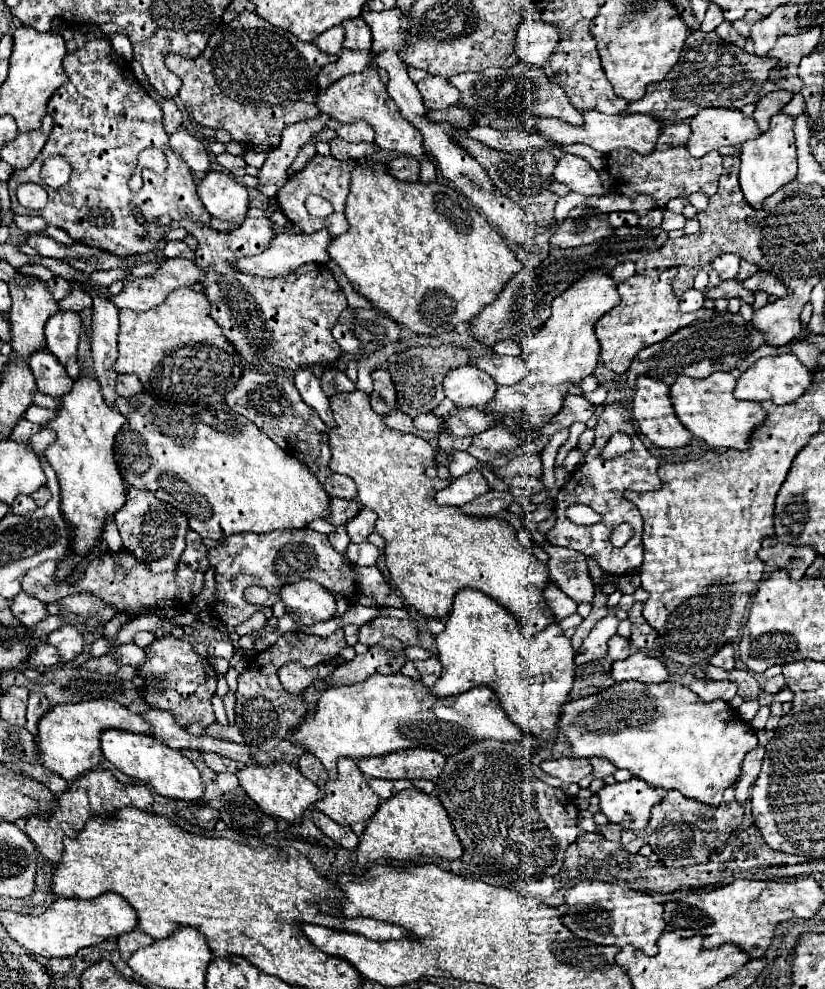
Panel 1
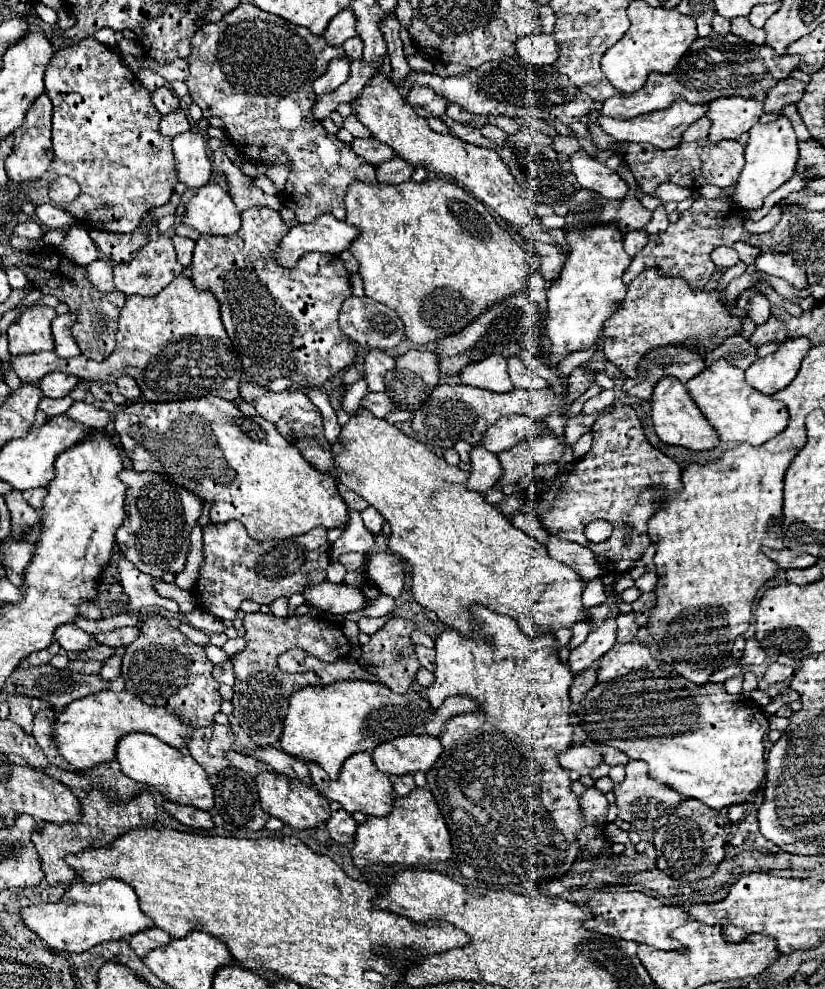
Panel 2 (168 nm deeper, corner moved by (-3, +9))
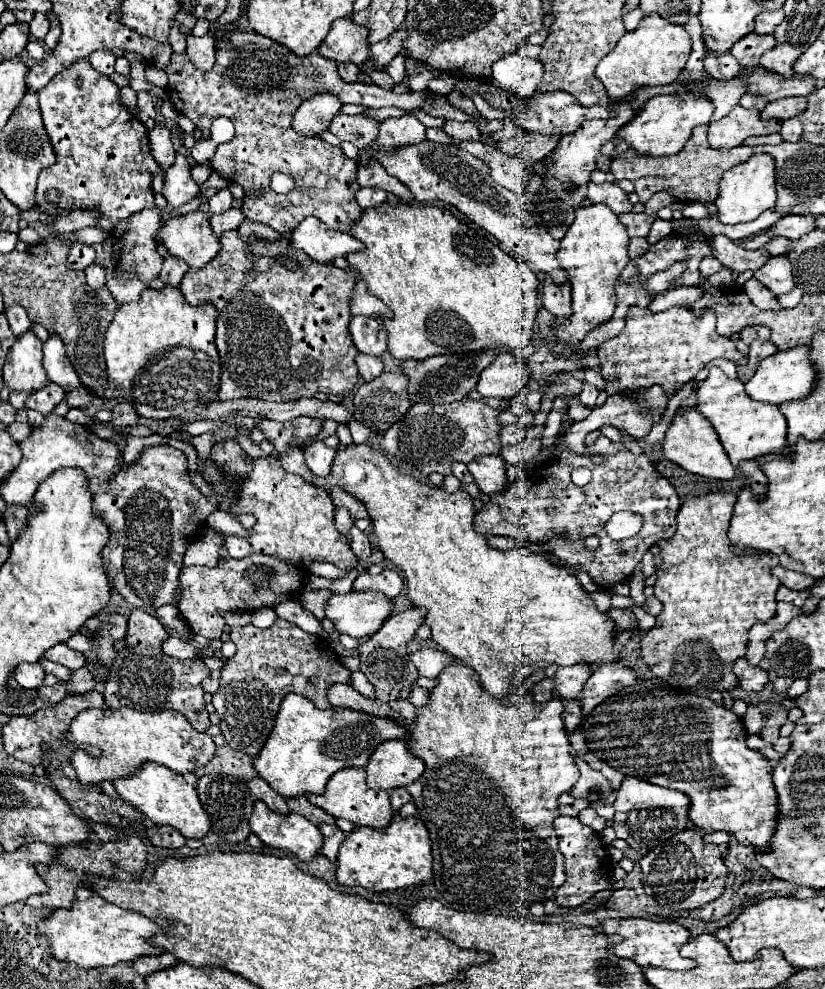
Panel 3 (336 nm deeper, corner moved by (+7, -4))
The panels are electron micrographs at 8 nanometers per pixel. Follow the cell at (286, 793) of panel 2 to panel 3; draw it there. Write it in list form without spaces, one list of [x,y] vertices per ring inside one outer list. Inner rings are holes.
[[[260,800],[254,802],[250,828],[266,846],[290,850],[304,862],[318,854],[322,846],[322,834],[316,824],[294,812],[276,814]]]

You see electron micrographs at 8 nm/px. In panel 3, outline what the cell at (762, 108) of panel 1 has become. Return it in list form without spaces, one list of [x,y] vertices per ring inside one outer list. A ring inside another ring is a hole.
[[[794,96],[794,98],[782,98],[778,102],[768,102],[766,108],[760,112],[762,120],[788,120],[792,116],[798,116],[806,108],[808,100],[804,96]]]

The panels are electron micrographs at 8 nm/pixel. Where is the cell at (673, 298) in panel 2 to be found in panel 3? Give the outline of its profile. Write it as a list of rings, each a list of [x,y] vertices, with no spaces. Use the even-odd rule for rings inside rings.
[[[632,306],[626,316],[626,328],[612,340],[598,346],[598,358],[600,358],[600,374],[606,380],[606,392],[608,394],[630,394],[640,390],[642,386],[662,386],[668,394],[674,394],[680,382],[692,380],[710,360],[714,358],[728,358],[736,364],[744,362],[744,356],[734,348],[734,342],[730,338],[724,338],[716,332],[716,314],[708,308],[702,310],[700,316],[692,308],[668,308],[664,312],[650,312],[650,308],[638,308]],[[656,336],[668,336],[668,346],[660,346],[660,340]]]

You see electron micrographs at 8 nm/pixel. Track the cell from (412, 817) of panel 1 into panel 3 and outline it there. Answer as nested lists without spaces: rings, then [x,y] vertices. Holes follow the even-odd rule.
[[[394,814],[390,826],[384,830],[354,828],[340,846],[336,878],[342,886],[362,886],[374,892],[408,888],[429,881],[432,878],[432,847],[426,826],[416,816],[402,818]]]

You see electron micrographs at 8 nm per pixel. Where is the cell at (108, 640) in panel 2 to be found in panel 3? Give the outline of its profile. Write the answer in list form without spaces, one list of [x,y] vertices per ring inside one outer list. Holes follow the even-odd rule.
[[[76,634],[76,636],[72,636],[68,642],[66,642],[70,648],[74,648],[74,650],[78,650],[78,652],[82,652],[84,656],[86,654],[90,654],[92,652],[92,648],[94,648],[94,642],[92,642],[92,638],[90,636],[86,636],[86,634]]]

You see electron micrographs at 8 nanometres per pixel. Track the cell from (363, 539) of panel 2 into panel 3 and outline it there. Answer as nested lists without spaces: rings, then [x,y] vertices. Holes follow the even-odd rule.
[[[336,508],[336,530],[344,530],[344,534],[348,536],[348,530],[352,528],[352,518],[348,514],[348,510],[344,508]]]

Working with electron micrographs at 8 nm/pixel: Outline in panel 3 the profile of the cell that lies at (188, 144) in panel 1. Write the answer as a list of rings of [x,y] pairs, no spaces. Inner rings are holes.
[[[176,154],[174,164],[166,170],[162,194],[164,194],[166,202],[174,208],[192,200],[200,192],[198,184],[190,176],[190,170],[192,170],[192,166],[184,154]]]

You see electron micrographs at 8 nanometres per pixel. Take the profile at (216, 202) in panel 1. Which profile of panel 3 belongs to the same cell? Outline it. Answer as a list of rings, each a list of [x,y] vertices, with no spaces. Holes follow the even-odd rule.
[[[196,210],[184,216],[174,216],[160,228],[160,236],[172,256],[182,258],[188,266],[194,266],[194,268],[204,266],[220,252],[220,240],[214,236],[212,226],[210,226],[210,212]]]

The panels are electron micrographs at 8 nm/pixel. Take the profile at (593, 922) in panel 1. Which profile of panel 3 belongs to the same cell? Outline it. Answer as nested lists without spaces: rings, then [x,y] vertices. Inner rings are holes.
[[[616,918],[616,920],[604,920],[602,924],[604,934],[620,934],[622,942],[610,946],[610,952],[620,956],[620,958],[630,958],[638,966],[658,966],[658,968],[668,968],[668,970],[690,970],[696,966],[694,960],[682,958],[678,954],[680,946],[690,940],[690,932],[674,922],[654,922],[648,918]]]

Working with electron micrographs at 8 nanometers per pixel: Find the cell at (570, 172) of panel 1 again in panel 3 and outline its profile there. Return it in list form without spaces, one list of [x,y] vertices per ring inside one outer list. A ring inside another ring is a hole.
[[[588,182],[586,190],[588,190],[586,198],[592,204],[606,204],[614,214],[622,214],[622,212],[632,210],[632,206],[628,202],[628,194],[618,184],[610,184],[610,182],[594,184],[594,182]]]

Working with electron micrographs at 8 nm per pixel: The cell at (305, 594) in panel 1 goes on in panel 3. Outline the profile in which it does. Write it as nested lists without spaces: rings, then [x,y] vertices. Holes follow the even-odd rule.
[[[348,592],[334,594],[326,606],[326,618],[330,618],[340,634],[354,638],[372,636],[380,630],[384,620],[392,614],[392,602],[376,592]]]

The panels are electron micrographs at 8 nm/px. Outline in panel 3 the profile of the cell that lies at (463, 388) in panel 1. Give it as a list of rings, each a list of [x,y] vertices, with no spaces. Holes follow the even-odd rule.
[[[502,352],[488,368],[484,368],[476,390],[482,398],[512,400],[528,378],[530,370],[524,366],[524,362],[514,358],[510,352]]]

